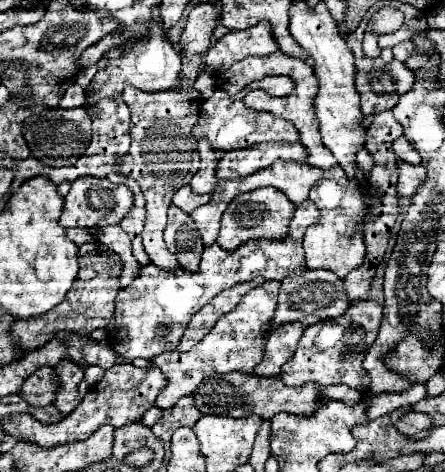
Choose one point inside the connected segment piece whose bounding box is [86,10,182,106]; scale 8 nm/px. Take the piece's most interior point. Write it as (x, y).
(152, 64)

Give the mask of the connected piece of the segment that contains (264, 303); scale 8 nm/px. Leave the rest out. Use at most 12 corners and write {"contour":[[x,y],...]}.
{"contour":[[266,280],[188,352],[150,364],[168,386],[156,406],[172,408],[206,376],[252,374],[280,282]]}

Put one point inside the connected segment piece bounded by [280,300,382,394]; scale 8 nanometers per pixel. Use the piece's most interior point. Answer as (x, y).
(331, 351)

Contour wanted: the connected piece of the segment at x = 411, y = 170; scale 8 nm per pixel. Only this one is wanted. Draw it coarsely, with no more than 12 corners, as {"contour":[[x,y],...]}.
{"contour":[[404,160],[398,166],[398,196],[410,200],[426,170]]}

